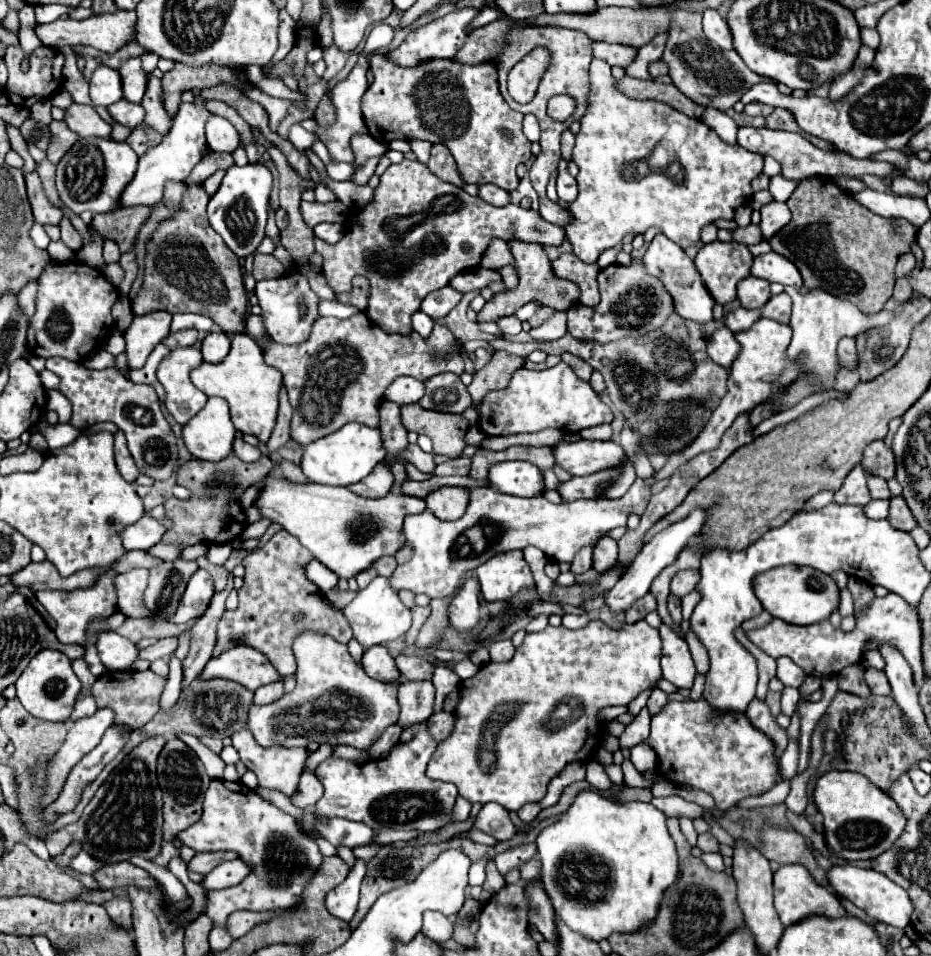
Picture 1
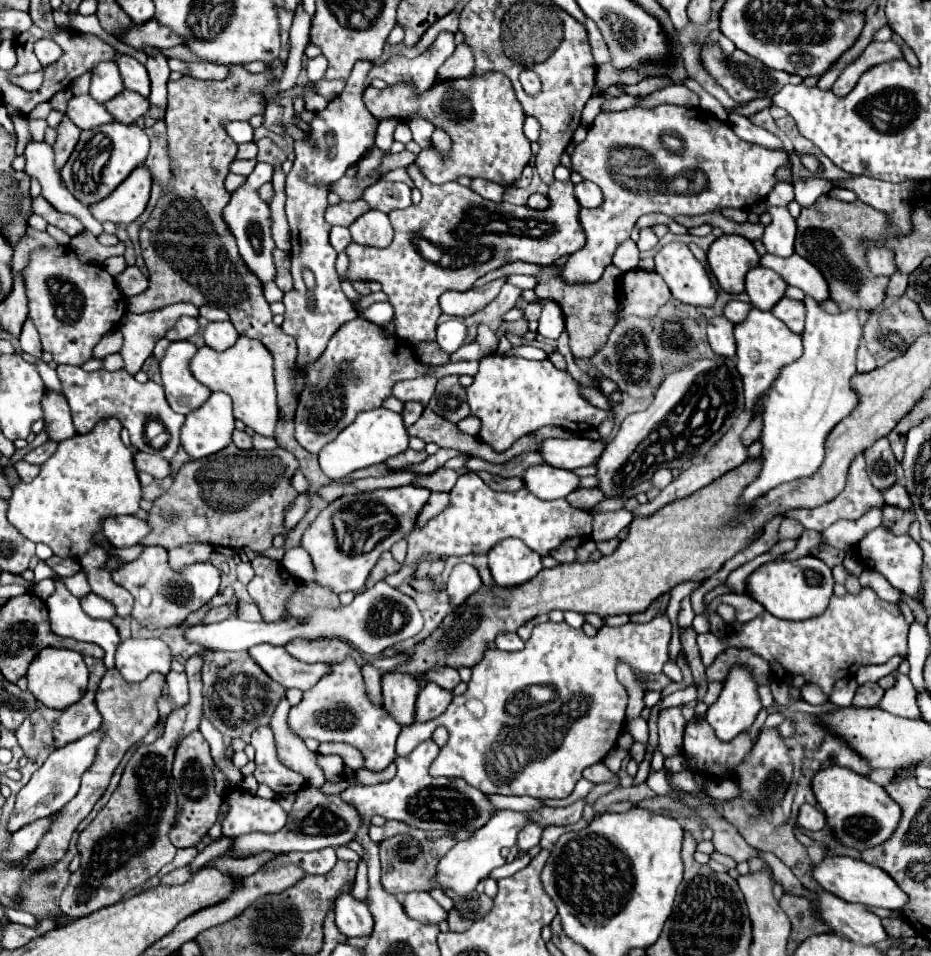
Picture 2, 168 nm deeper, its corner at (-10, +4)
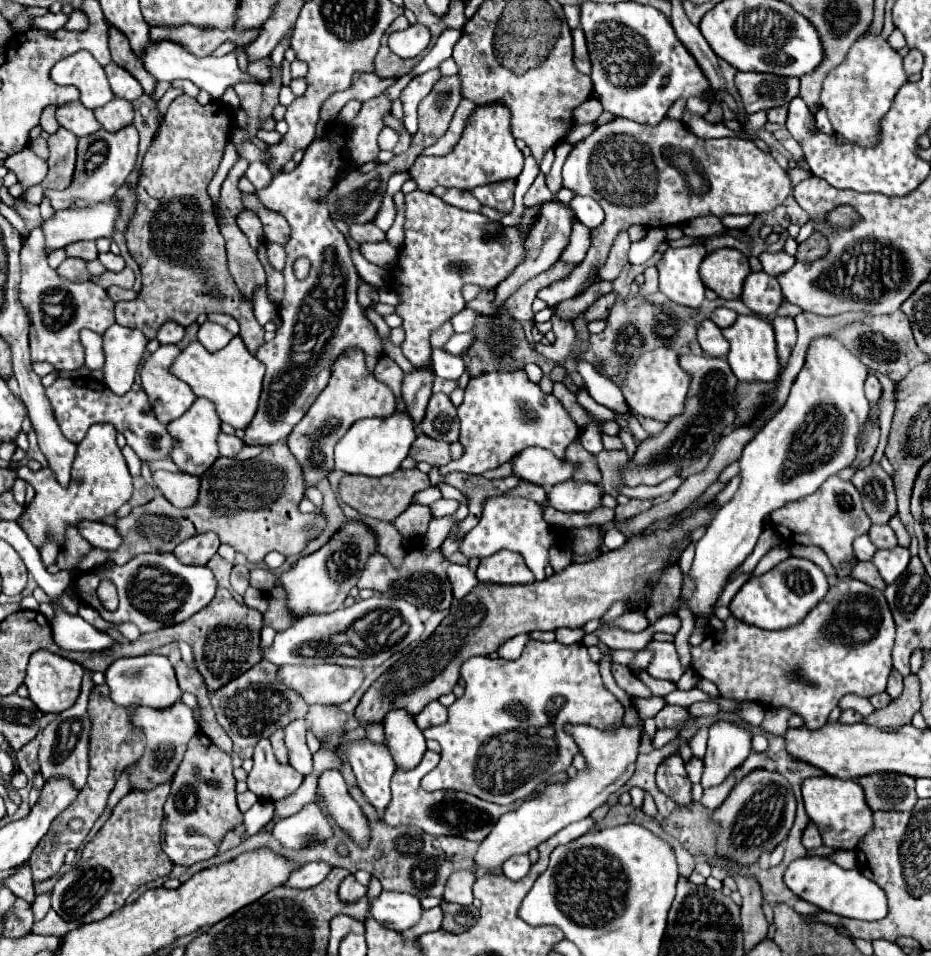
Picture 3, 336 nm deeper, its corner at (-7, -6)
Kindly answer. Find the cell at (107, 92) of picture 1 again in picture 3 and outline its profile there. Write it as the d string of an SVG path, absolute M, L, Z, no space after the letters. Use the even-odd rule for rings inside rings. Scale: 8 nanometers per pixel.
M79 50L57 62L51 70L51 78L57 84L77 86L83 106L91 110L97 110L113 100L103 66L87 50Z

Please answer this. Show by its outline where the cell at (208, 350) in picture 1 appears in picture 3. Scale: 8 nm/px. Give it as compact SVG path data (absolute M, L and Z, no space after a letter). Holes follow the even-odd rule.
M205 322L201 328L199 328L199 334L197 334L199 342L209 350L209 352L217 352L221 348L225 348L229 344L229 340L233 338L233 334L225 328L221 328L219 324L213 324L213 322Z

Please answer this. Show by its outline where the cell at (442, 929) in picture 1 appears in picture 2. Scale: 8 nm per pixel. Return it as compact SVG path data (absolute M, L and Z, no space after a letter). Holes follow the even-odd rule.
M408 892L402 906L410 918L424 924L440 924L448 918L446 910L428 892Z

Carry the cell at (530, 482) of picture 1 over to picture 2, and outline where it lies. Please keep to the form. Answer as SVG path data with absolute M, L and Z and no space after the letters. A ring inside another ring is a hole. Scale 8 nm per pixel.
M538 464L524 472L526 488L542 500L566 498L572 490L580 488L580 478L570 470L560 470L548 464Z

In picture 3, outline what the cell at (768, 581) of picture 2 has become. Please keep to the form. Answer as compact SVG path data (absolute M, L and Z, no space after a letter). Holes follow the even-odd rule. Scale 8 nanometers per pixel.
M791 556L773 570L749 578L731 600L729 610L735 618L755 624L763 630L783 630L799 624L811 612L811 608L815 608L825 598L827 590L827 576L817 564Z

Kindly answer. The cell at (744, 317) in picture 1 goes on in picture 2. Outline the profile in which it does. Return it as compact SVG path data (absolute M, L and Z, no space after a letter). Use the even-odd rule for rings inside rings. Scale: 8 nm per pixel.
M732 300L732 302L728 302L726 306L724 306L724 316L728 318L728 320L732 320L734 324L738 324L738 322L742 322L746 316L748 316L748 312L750 312L750 304L744 304L744 302L740 302L740 300Z

